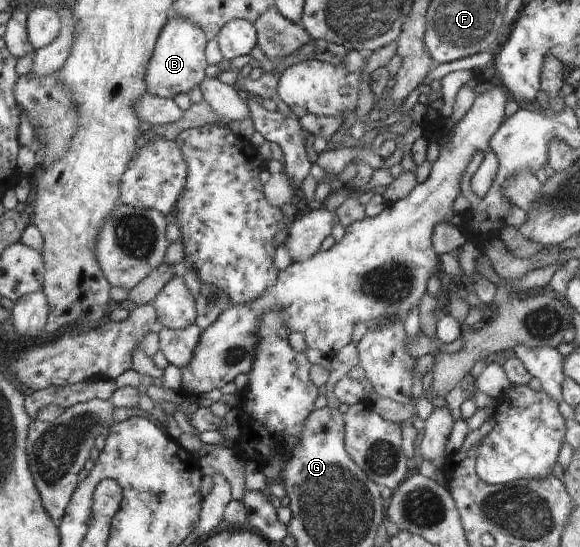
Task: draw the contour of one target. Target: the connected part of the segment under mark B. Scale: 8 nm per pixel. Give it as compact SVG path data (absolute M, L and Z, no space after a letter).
M169 18L147 64L145 86L149 95L173 99L178 94L188 93L195 86L199 86L201 80L206 77L205 69L209 66L205 54L208 42L201 26L189 22L187 18Z

